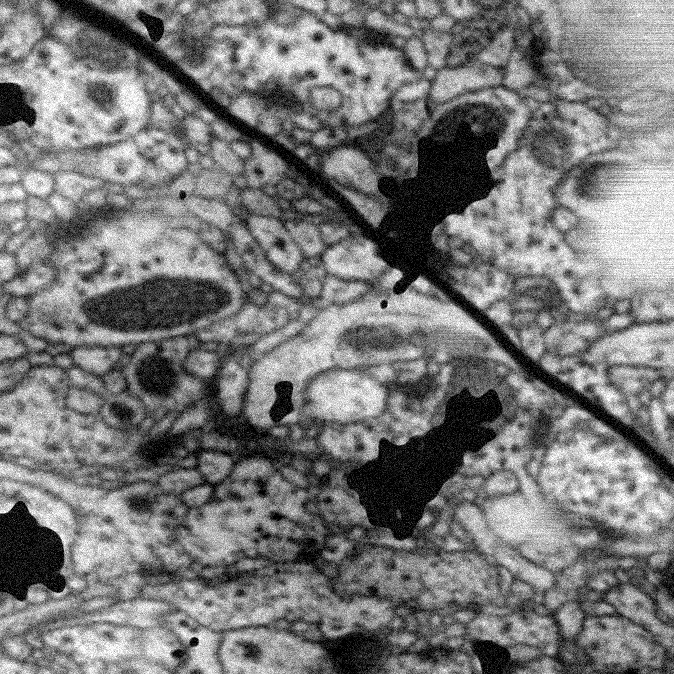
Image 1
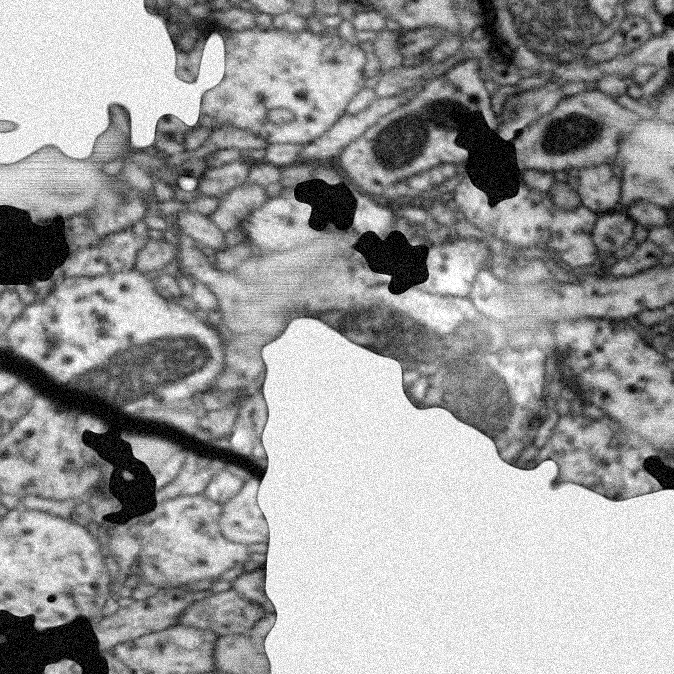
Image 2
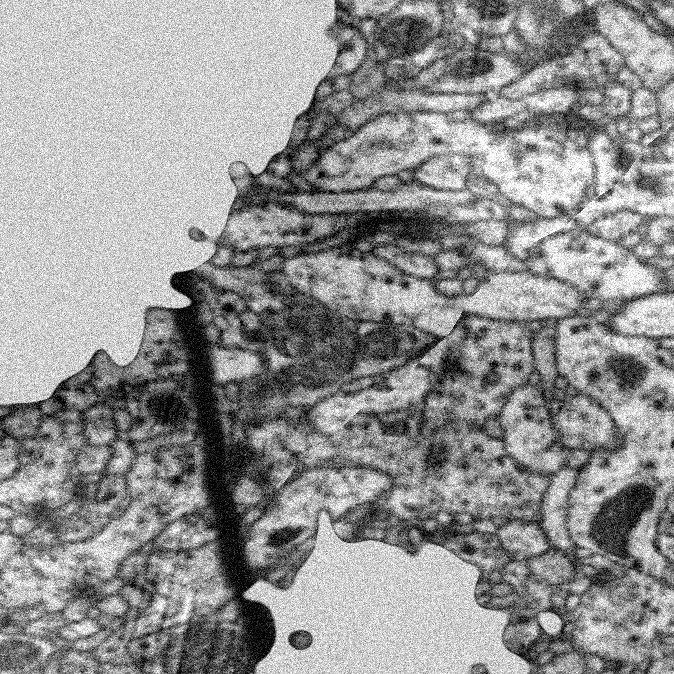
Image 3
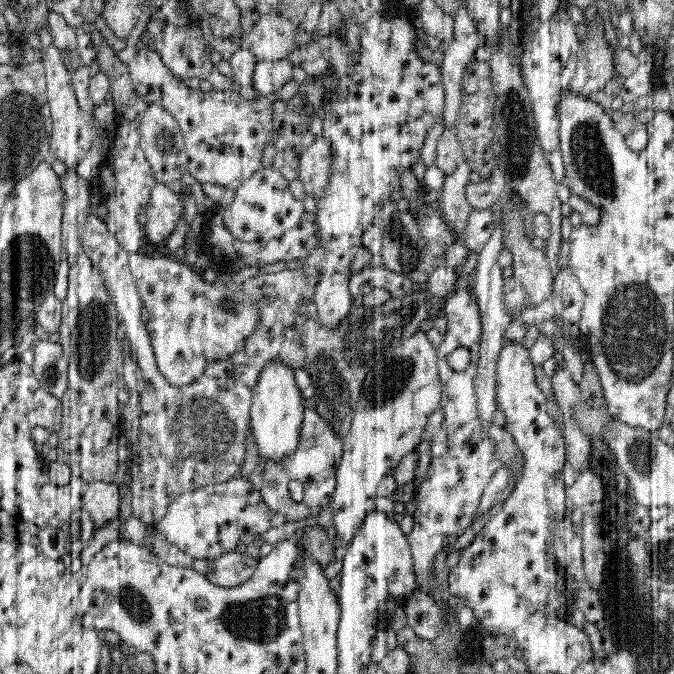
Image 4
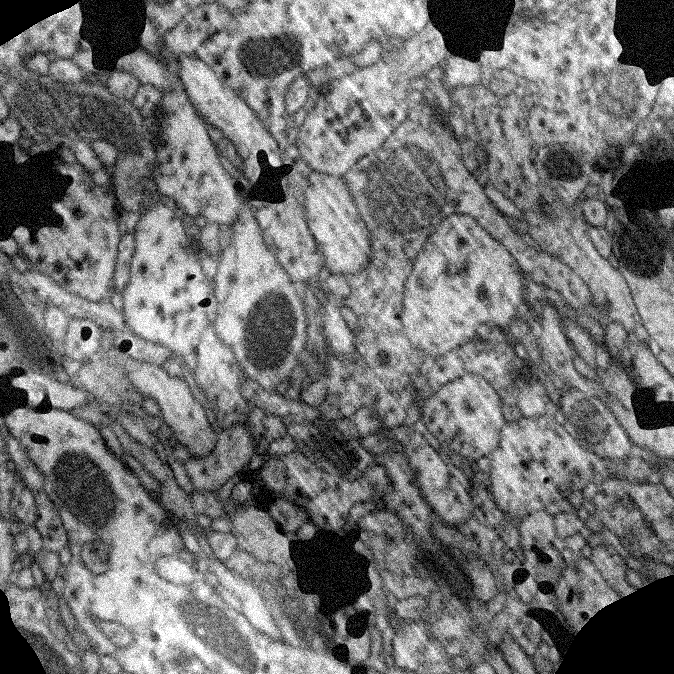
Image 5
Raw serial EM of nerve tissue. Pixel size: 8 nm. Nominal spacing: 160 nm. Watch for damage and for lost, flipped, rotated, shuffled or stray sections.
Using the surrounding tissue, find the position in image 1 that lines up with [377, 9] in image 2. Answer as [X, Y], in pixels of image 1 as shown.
[430, 11]

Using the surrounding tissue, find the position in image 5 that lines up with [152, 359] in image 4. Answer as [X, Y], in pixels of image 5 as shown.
[485, 223]

